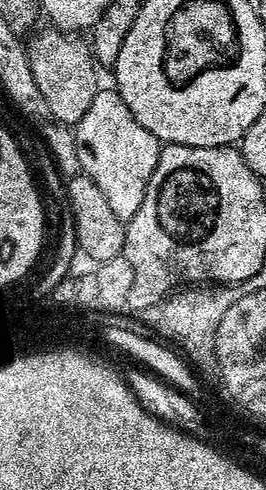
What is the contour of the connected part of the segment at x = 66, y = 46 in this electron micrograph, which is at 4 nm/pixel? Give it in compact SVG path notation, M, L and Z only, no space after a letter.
M54 26L46 27L40 27L30 37L32 40L26 41L29 70L33 74L33 82L37 82L37 90L41 90L41 98L45 98L50 119L64 126L74 126L85 115L85 110L89 110L101 87L95 73L95 57L91 55L90 43L82 35L63 32Z

